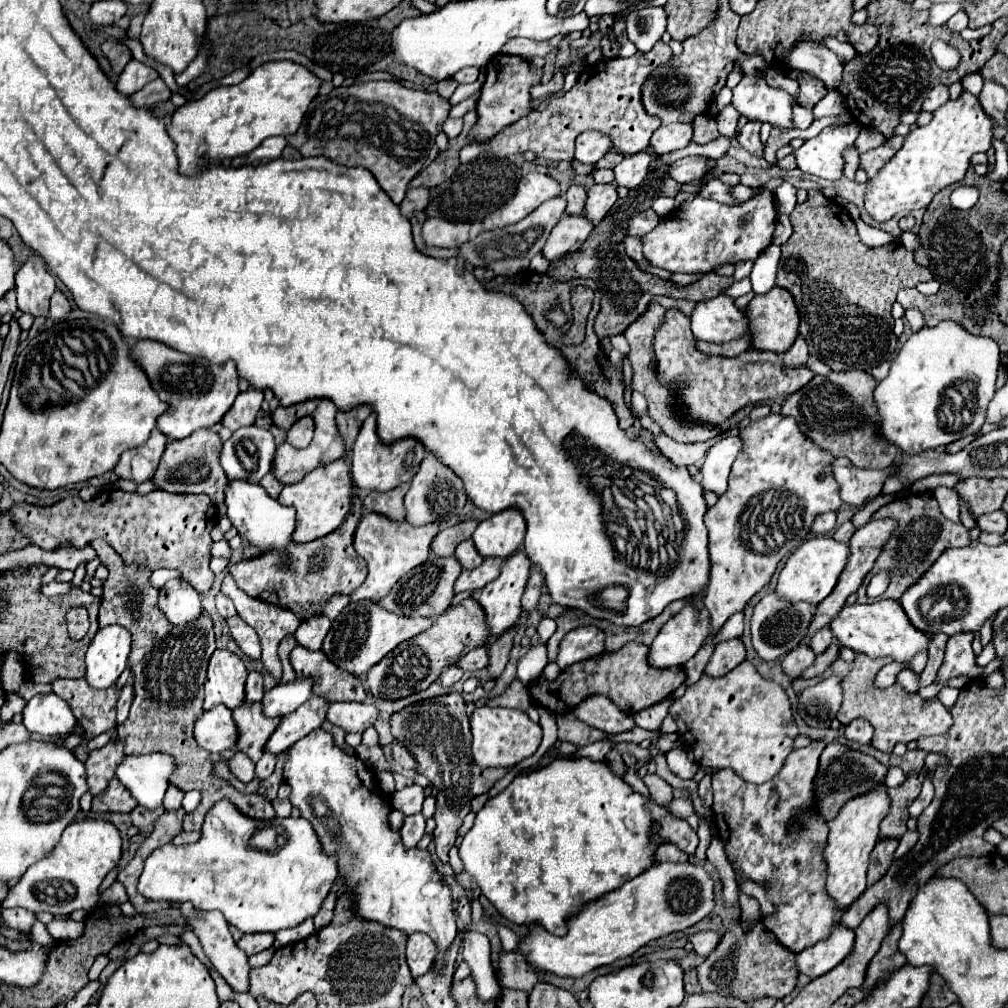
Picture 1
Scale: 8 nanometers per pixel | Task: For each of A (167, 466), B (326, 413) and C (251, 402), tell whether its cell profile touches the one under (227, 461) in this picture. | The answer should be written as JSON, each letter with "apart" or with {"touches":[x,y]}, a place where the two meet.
{"A":{"touches":[221,464]},"B":{"touches":[273,458]},"C":{"touches":[243,426]}}

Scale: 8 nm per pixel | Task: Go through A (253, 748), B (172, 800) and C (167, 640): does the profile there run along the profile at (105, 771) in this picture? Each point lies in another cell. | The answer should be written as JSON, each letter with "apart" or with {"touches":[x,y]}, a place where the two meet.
{"A":"apart","B":"apart","C":{"touches":[125,745]}}

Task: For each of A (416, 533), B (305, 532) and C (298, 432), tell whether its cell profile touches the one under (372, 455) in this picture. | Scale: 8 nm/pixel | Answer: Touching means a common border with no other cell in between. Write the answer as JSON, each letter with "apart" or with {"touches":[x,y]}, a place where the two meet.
{"A":"apart","B":{"touches":[351,472]},"C":"apart"}

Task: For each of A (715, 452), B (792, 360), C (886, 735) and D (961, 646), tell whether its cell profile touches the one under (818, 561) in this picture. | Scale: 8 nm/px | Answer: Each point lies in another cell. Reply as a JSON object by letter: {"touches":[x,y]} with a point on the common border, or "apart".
{"A":"apart","B":"apart","C":"apart","D":"apart"}

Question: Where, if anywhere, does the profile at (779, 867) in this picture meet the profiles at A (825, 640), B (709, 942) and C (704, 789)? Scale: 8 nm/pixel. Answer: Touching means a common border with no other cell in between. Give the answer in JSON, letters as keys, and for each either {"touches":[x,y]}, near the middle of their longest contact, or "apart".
{"A":"apart","B":"apart","C":{"touches":[712,791]}}

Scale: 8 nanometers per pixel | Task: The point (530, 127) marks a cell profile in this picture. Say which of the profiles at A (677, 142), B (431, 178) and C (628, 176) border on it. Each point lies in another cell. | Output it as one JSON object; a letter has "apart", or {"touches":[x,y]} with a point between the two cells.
{"A":{"touches":[651,134]},"B":{"touches":[459,152]},"C":{"touches":[639,150]}}

